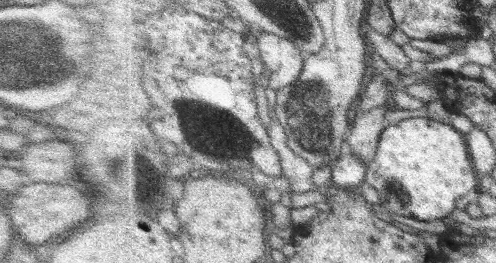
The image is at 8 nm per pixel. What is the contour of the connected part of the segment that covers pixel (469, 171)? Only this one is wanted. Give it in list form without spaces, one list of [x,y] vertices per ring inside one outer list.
[[[414,117],[387,127],[365,182],[380,193],[391,212],[420,221],[442,220],[458,209],[462,197],[479,192],[474,163],[466,134],[428,117]]]

